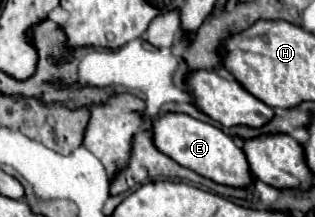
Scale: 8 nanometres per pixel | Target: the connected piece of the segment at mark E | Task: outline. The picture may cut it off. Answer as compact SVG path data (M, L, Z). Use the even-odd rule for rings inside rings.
M160 113L152 121L152 139L158 151L180 163L182 167L188 167L196 171L202 177L208 177L216 183L222 185L232 185L232 187L248 187L252 183L252 173L246 165L246 155L242 153L240 147L222 133L218 127L210 123L202 123L190 115L184 113Z

